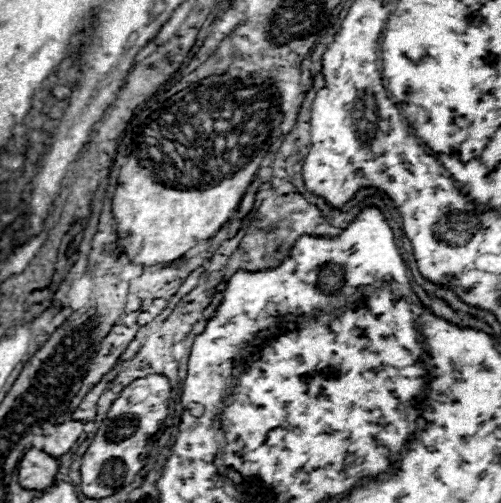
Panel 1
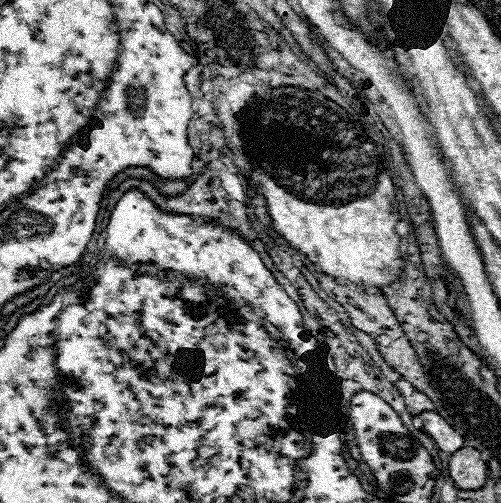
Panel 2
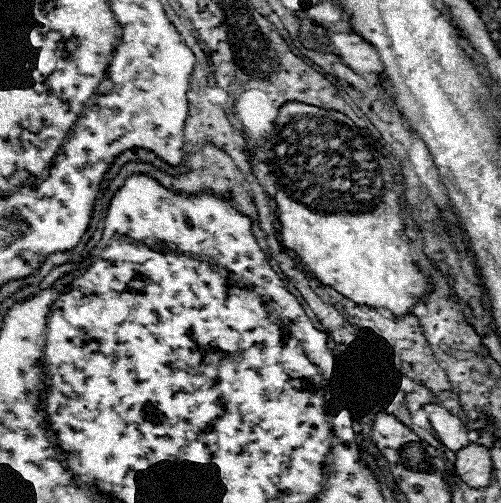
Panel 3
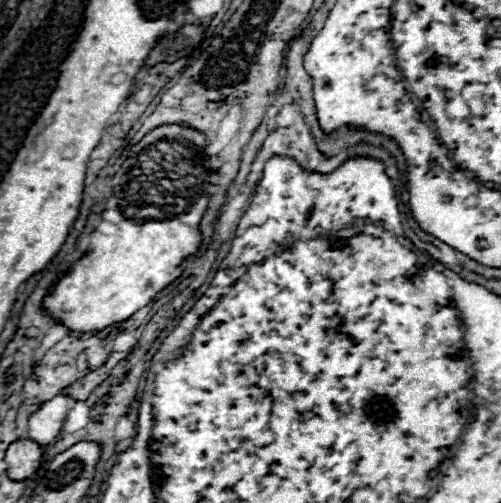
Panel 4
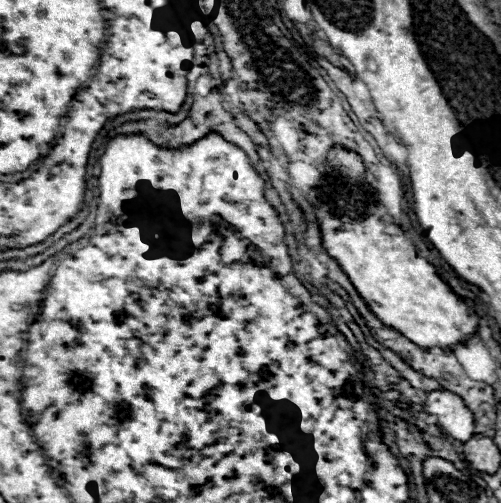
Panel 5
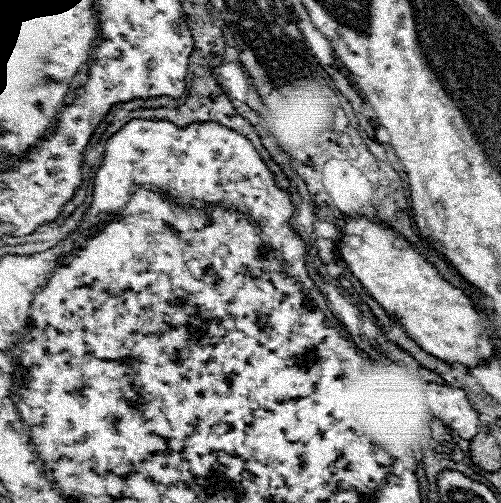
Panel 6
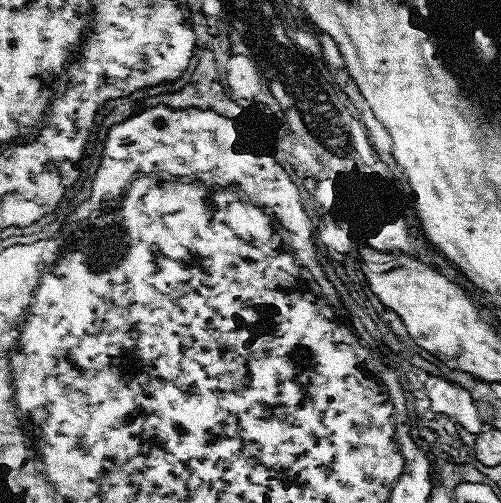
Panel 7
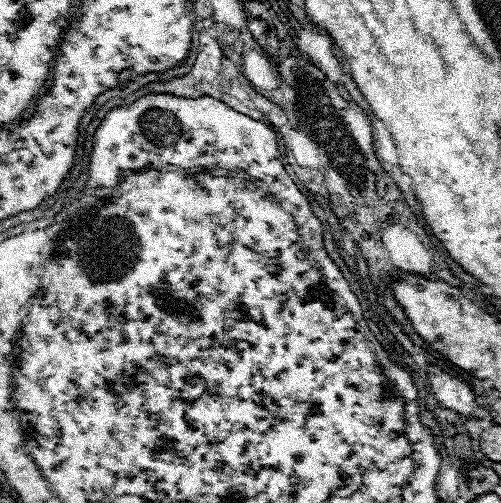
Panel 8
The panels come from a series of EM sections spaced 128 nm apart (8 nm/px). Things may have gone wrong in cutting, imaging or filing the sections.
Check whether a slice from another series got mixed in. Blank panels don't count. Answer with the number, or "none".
none

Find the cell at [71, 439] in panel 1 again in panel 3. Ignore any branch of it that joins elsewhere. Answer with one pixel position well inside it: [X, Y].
[452, 434]

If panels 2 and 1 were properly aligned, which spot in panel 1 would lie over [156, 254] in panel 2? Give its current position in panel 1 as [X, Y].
[344, 254]

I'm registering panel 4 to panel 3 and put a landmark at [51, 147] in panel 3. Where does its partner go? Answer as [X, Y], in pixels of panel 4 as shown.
[449, 147]

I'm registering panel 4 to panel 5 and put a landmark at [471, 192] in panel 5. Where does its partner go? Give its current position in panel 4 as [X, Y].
[29, 192]

